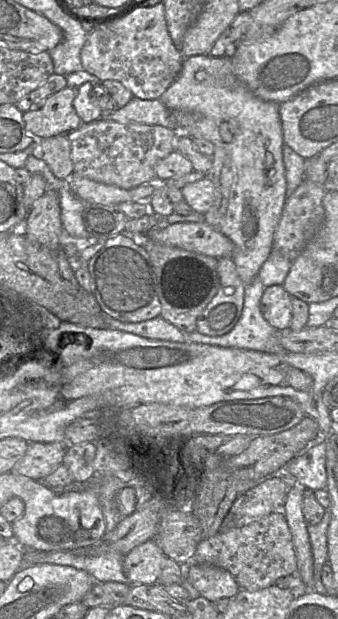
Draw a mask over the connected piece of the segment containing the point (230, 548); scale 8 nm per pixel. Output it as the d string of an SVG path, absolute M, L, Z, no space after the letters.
M283 511L241 527L221 528L220 532L198 544L194 561L195 564L209 564L228 571L241 590L250 592L275 585L277 579L298 572L292 536Z

